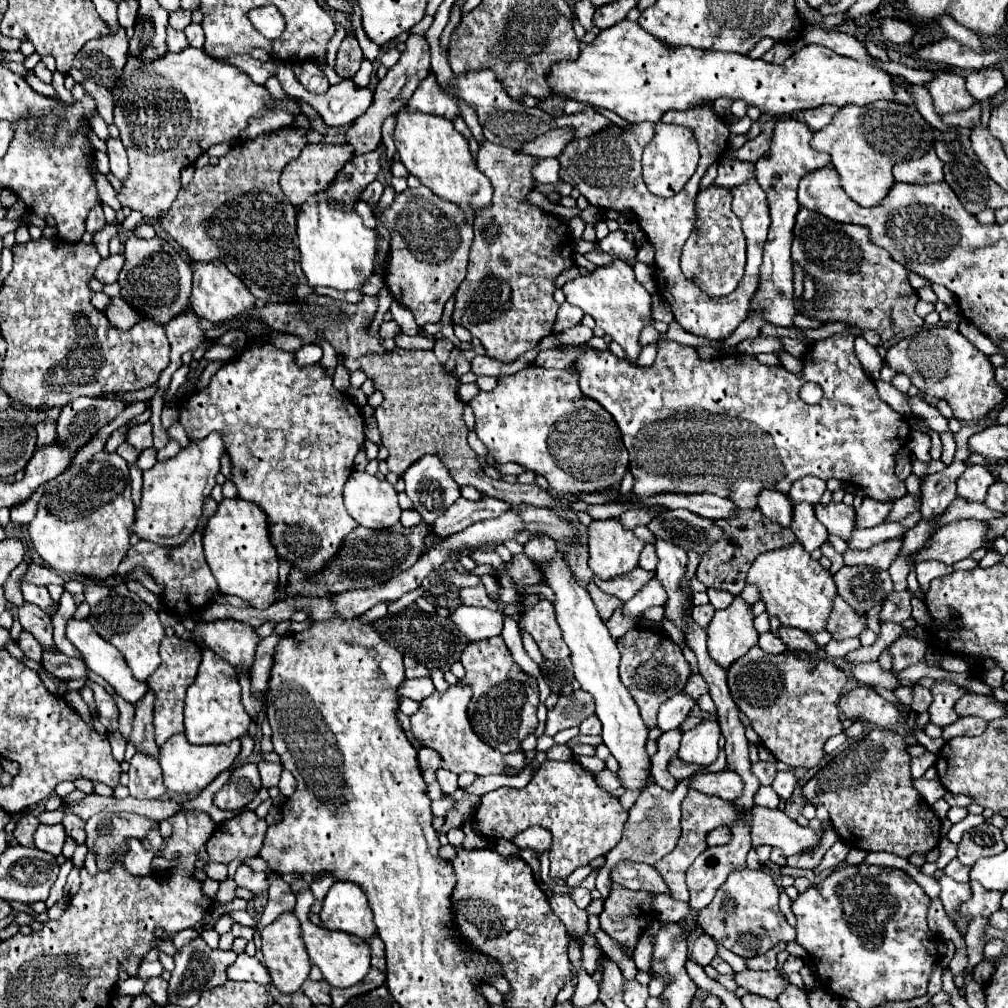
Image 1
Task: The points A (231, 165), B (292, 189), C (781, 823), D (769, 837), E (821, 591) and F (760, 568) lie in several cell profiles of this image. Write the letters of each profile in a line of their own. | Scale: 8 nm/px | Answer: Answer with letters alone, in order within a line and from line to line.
A
B
C D
E F

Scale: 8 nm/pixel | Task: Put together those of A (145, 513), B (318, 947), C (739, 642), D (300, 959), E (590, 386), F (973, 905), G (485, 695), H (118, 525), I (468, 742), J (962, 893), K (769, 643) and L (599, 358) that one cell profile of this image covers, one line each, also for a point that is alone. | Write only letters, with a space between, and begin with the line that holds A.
A
B
C
D
E L
F
G
H
I
J
K

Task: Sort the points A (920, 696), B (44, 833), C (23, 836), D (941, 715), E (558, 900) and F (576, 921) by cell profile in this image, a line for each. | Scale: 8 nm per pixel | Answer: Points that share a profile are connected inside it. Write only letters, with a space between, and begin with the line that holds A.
A
B
C
D
E F

